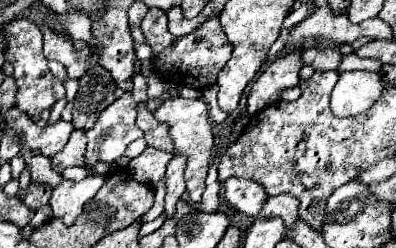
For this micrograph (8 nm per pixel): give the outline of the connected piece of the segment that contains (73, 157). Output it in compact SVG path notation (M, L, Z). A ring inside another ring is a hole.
M74 130L68 144L64 146L64 150L60 150L58 154L54 154L50 158L52 170L56 170L58 174L62 174L64 168L68 166L82 166L84 162L84 148L86 148L86 136L82 130Z

